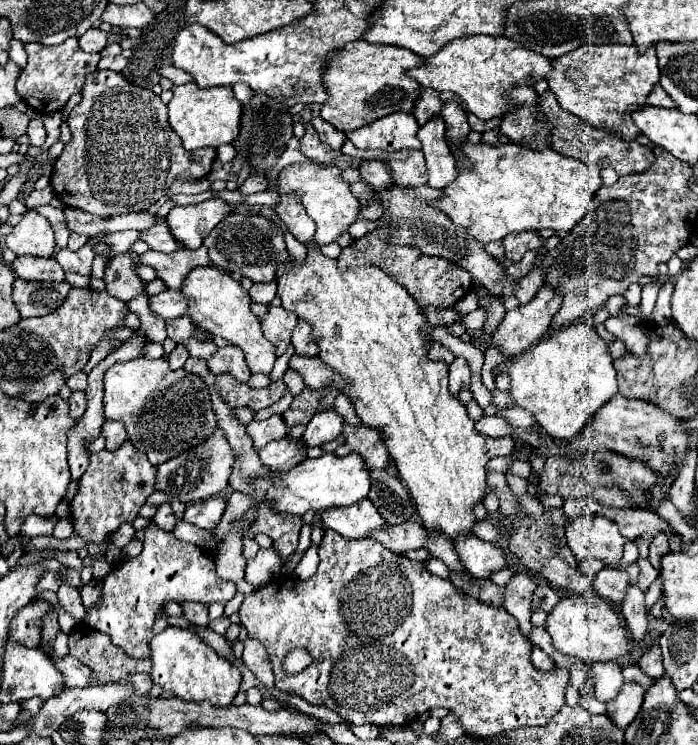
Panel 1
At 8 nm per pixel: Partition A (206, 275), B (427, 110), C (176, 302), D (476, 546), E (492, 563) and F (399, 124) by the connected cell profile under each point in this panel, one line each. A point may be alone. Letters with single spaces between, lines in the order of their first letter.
A
B
C
D E
F

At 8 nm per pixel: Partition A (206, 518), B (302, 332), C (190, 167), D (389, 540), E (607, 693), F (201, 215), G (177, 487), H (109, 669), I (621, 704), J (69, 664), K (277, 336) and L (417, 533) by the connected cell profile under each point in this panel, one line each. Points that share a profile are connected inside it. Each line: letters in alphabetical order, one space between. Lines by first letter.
A
B
C
D L
E
F
G
H
I
J
K

